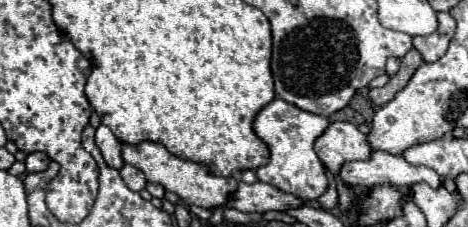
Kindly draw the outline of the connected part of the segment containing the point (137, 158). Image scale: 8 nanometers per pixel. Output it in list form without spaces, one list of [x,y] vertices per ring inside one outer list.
[[[140,142],[140,144],[122,144],[122,160],[126,164],[136,166],[138,170],[142,170],[146,174],[148,182],[160,184],[166,190],[178,194],[186,204],[196,204],[202,208],[216,208],[226,204],[228,196],[236,190],[236,180],[234,178],[222,178],[222,176],[212,176],[208,172],[208,168],[178,158],[174,154],[170,154],[162,144],[158,142]]]

